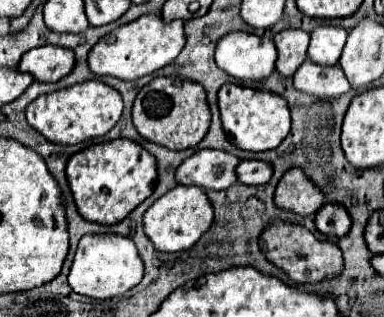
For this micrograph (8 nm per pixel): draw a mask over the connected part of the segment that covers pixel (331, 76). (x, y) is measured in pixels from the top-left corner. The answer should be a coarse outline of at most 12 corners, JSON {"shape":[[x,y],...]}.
{"shape":[[309,59],[293,75],[299,93],[337,99],[351,89],[337,65]]}

